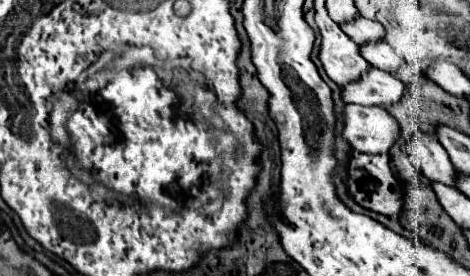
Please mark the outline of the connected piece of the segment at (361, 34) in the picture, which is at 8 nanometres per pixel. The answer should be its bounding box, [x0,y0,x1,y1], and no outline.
[339,17,385,45]

